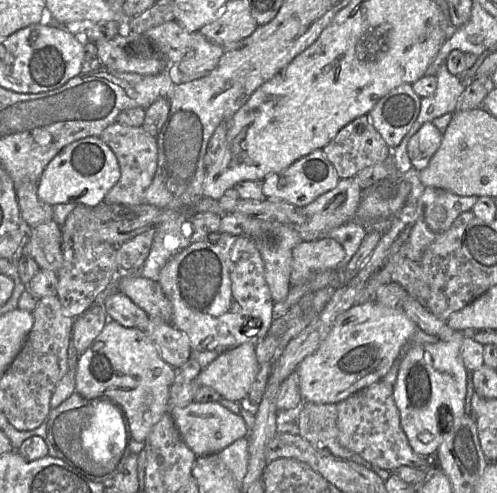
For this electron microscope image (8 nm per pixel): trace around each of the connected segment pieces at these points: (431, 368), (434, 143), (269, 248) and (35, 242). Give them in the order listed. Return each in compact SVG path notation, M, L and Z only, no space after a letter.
M455 331L450 341L406 346L393 386L393 399L409 445L419 456L435 456L440 446L445 430L441 410L445 409L452 418L465 415L466 368L460 353L463 338L462 331Z
M431 122L424 123L407 145L412 167L423 170L441 144L442 133Z
M239 212L225 213L220 222L219 233L245 236L253 240L259 250L265 270L265 279L274 302L285 300L290 289L290 272L293 249L302 242L299 233L290 225L277 221L257 219Z
M48 221L30 228L21 249L21 256L24 255L31 256L39 269L56 273L62 263L60 226L54 221Z

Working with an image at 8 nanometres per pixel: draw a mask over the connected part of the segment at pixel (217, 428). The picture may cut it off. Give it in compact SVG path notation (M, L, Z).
M191 402L182 408L173 408L169 413L188 448L196 457L211 455L222 451L240 438L248 437L244 420L221 406L218 402Z

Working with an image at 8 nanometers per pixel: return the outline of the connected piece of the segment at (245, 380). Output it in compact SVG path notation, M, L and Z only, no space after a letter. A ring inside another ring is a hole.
M244 343L222 352L195 380L200 387L208 386L224 399L241 402L247 398L259 366L255 346Z

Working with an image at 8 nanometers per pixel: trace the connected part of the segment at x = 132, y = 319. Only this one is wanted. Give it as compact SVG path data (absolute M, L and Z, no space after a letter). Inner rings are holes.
M119 291L111 293L106 298L103 307L108 319L121 324L123 327L137 328L145 332L149 324L148 314Z

